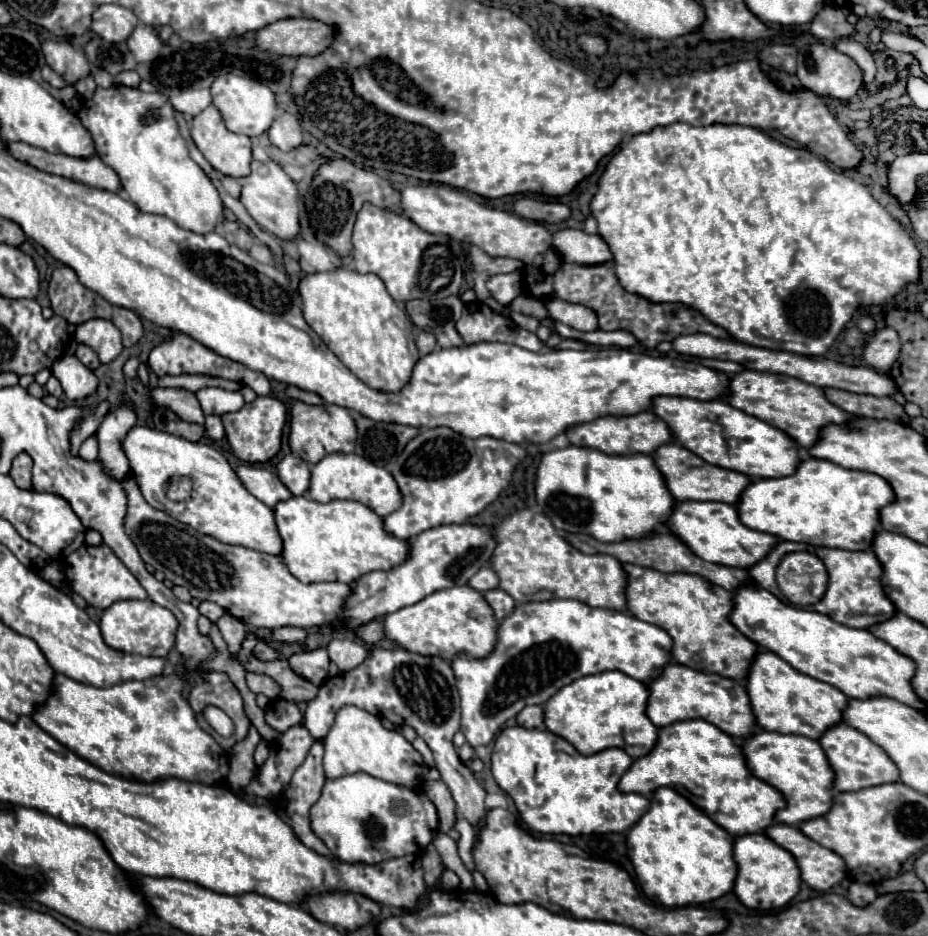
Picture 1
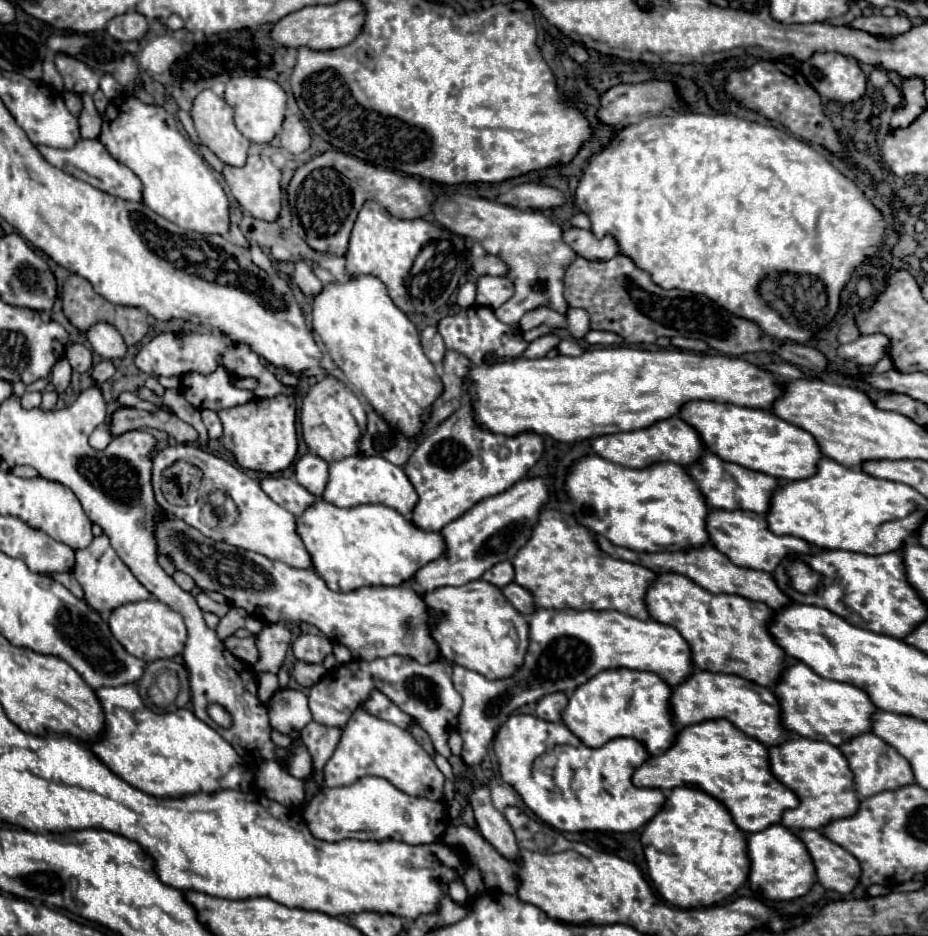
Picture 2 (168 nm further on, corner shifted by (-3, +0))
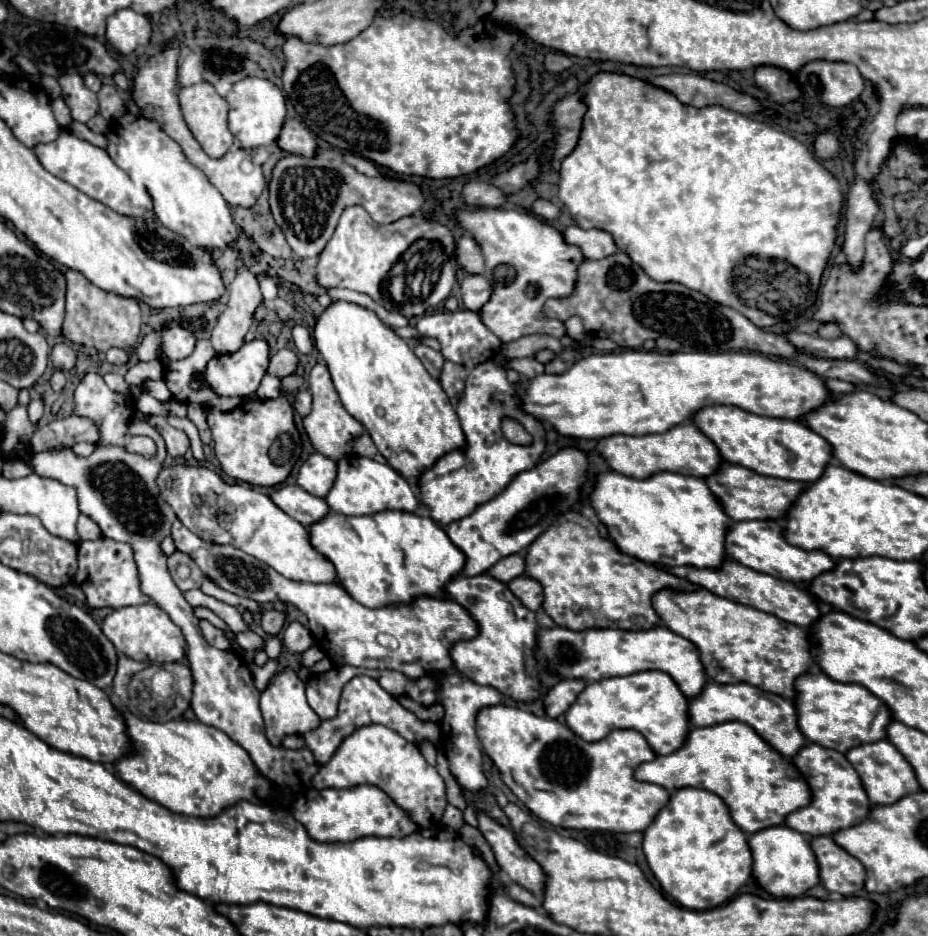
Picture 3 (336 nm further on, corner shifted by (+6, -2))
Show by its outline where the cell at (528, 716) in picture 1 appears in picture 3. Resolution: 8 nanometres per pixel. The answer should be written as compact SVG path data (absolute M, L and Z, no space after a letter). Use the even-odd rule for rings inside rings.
M562 680L562 682L558 682L548 692L548 696L544 698L546 714L552 718L558 718L560 714L564 714L584 688L586 688L584 680Z

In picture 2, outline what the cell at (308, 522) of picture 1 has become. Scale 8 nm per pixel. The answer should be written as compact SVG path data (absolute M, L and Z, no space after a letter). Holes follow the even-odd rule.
M317 498L297 518L297 534L311 556L313 570L331 590L341 592L361 586L399 586L445 550L439 532L415 528L397 510L383 504L337 508L335 504Z

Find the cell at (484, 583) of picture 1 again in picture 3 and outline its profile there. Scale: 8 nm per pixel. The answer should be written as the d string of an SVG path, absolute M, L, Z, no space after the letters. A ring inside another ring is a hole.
M512 554L512 556L506 556L504 560L500 560L498 564L494 564L488 574L498 578L500 582L510 582L512 578L516 576L522 576L524 574L524 556L522 554Z

